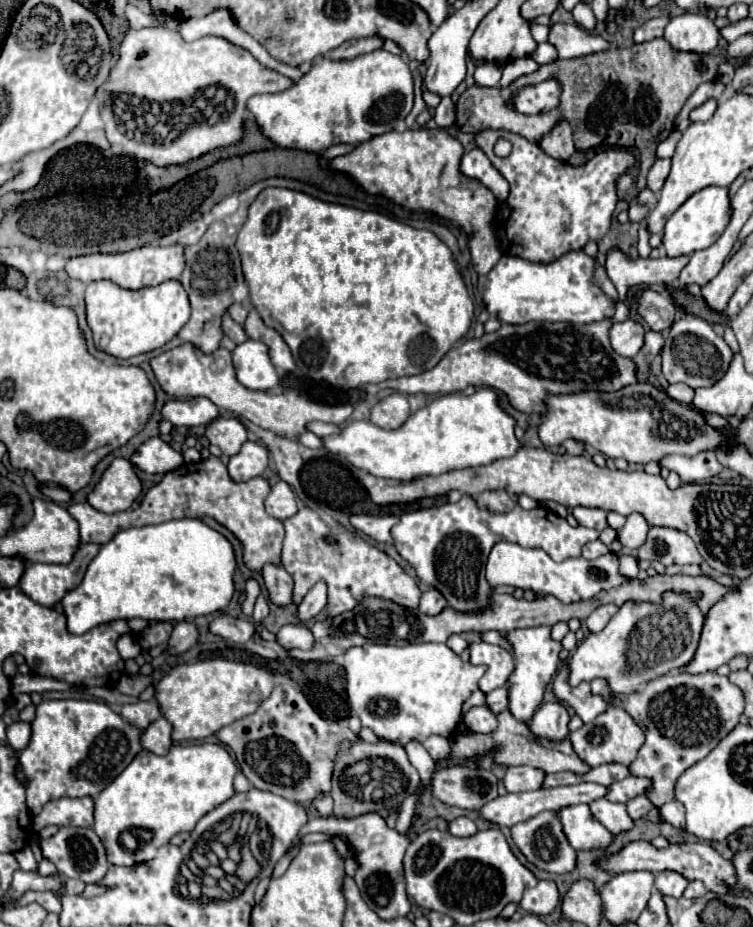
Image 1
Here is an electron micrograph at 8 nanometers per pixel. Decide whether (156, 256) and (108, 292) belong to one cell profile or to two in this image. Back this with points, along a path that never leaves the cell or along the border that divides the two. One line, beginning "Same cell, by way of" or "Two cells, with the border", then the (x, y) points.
Two cells, with the border (87, 286), (94, 281), (108, 280), (119, 285), (122, 289), (138, 291), (138, 289), (156, 287), (160, 283), (170, 281)

